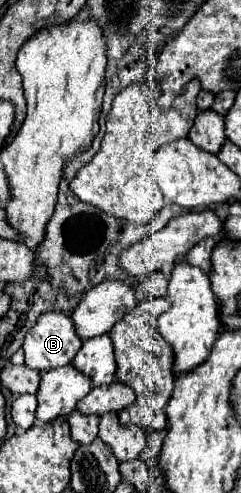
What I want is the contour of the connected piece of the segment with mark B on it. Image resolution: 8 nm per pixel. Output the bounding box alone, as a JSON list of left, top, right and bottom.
[24,312,82,372]

